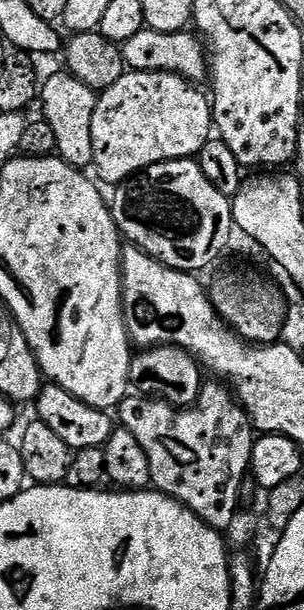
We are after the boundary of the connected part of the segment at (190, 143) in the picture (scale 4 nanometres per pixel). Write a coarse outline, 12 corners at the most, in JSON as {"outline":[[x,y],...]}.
{"outline":[[127,71],[92,115],[93,168],[117,187],[212,137],[178,73]]}

